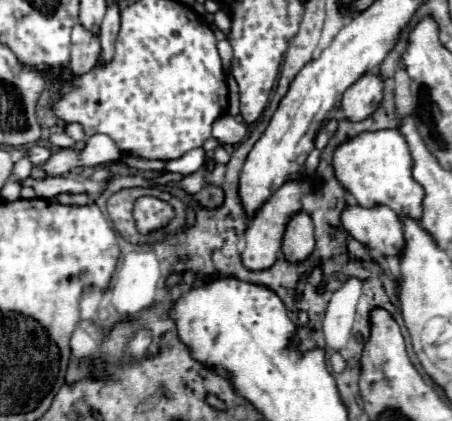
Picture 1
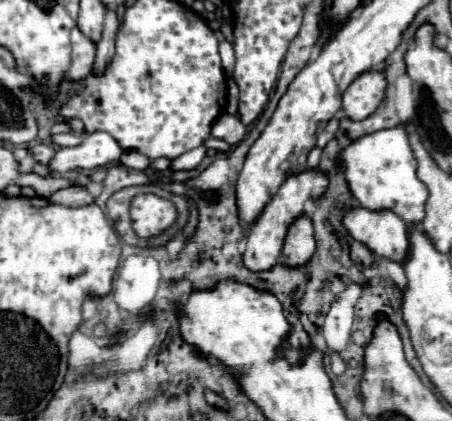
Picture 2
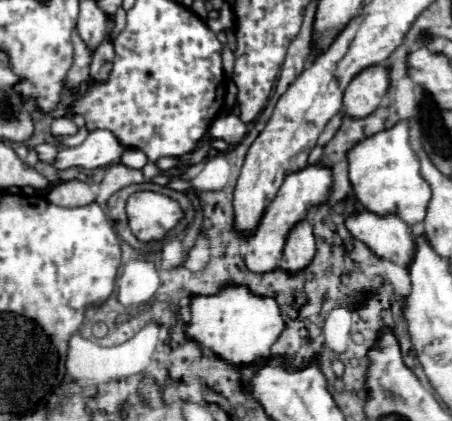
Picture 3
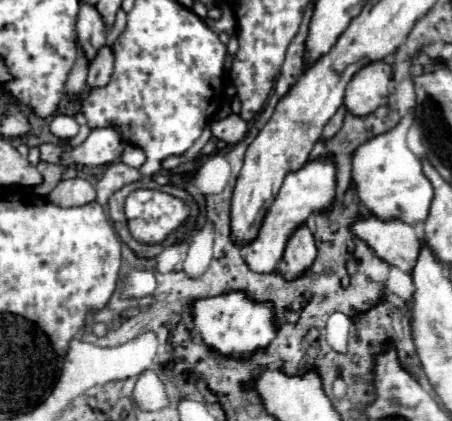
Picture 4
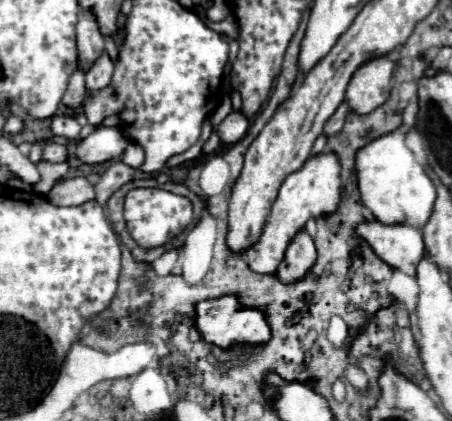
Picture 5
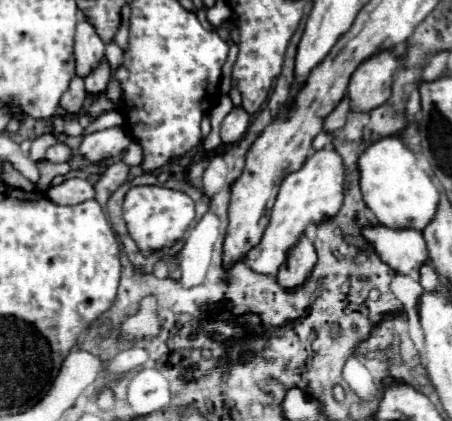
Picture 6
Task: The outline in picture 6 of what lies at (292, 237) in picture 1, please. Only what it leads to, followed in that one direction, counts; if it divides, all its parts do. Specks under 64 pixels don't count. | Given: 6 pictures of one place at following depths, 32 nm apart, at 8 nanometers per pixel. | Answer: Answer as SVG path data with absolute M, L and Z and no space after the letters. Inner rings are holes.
M302 234L298 238L298 242L290 248L286 264L280 268L276 280L284 286L284 288L294 288L298 284L302 284L308 274L312 272L316 264L316 250L314 244L308 240L306 234Z

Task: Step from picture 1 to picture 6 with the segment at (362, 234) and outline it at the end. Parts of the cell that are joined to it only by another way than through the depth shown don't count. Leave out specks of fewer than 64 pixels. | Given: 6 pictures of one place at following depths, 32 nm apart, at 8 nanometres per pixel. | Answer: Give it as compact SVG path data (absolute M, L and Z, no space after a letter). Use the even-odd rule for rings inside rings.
M378 224L364 228L364 238L392 270L418 280L418 268L428 262L422 232L414 228L388 228Z

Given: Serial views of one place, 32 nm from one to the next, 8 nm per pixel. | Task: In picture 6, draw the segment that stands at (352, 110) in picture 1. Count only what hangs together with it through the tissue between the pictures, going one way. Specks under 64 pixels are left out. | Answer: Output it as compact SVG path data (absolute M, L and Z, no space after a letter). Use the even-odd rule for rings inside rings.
M380 52L362 62L348 84L348 100L360 112L370 112L382 106L392 88L392 78L400 60L392 52Z

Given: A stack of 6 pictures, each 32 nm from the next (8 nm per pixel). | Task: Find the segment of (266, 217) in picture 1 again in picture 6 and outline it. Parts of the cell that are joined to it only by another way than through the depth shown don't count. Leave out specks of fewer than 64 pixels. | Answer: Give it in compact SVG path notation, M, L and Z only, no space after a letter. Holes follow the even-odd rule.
M322 148L318 152L312 152L298 172L292 172L282 180L278 198L276 198L272 214L270 214L270 222L262 234L260 244L254 246L246 254L246 264L254 272L276 276L280 264L286 260L286 252L306 232L306 226L310 222L318 224L320 220L334 216L340 210L342 200L344 200L344 164L342 164L342 158L332 148Z

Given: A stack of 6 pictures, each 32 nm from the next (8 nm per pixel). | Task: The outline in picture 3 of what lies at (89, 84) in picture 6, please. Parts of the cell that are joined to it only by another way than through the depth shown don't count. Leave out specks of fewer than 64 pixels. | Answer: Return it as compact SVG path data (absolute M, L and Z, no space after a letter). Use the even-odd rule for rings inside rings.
M106 34L104 42L94 52L94 60L92 60L92 66L90 66L90 80L104 82L108 72L110 72L112 58L114 58L114 44L112 44L110 34Z

